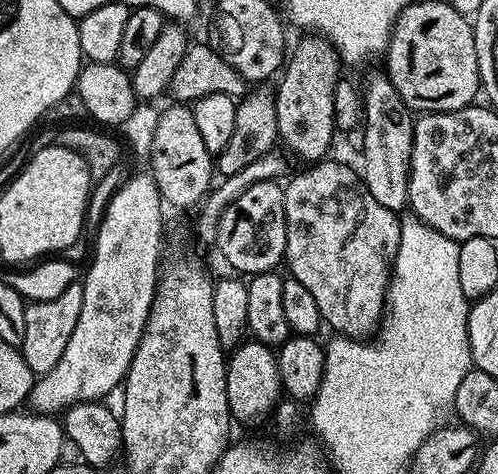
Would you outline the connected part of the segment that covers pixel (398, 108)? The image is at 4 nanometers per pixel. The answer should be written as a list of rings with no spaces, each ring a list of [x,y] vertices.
[[[384,73],[372,76],[362,91],[362,170],[363,185],[376,203],[394,212],[401,212],[407,206],[407,179],[410,169],[411,139],[413,128],[411,120],[404,119],[406,108],[399,92]]]

